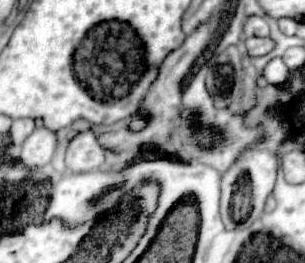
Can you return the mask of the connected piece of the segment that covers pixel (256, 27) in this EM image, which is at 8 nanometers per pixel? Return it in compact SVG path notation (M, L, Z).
M251 16L245 24L245 36L269 36L267 22L259 16Z

